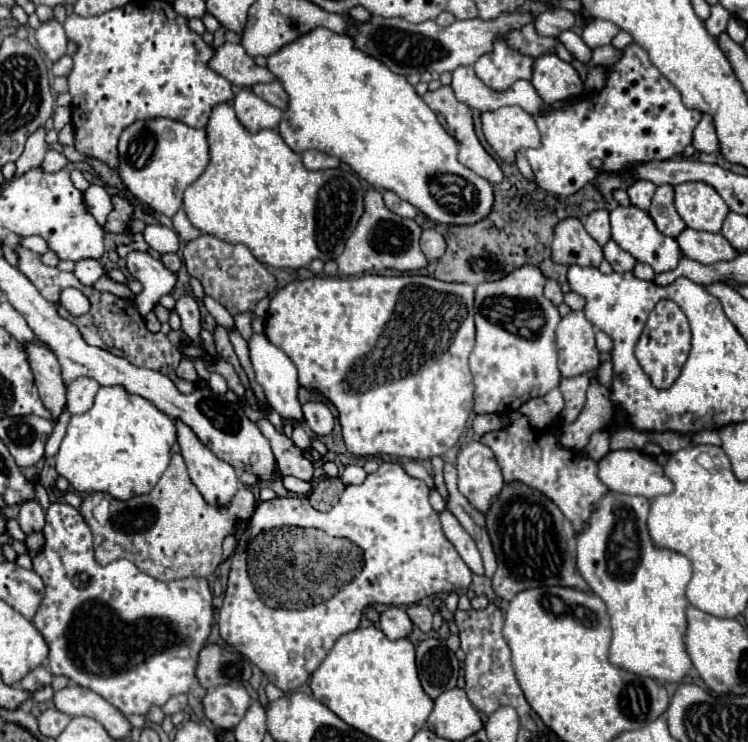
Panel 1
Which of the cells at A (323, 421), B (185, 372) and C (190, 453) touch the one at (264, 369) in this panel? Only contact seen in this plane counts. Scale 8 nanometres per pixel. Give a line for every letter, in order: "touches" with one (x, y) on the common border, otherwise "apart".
A: touches (302, 413)
B: apart
C: apart

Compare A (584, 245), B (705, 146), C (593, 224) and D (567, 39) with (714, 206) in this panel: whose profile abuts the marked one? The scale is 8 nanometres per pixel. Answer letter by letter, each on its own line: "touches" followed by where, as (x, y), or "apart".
A: apart
B: apart
C: apart
D: apart

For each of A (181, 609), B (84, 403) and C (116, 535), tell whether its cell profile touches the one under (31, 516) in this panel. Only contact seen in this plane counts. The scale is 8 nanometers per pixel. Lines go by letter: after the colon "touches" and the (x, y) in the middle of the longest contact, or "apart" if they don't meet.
A: touches (45, 521)
B: apart
C: apart

